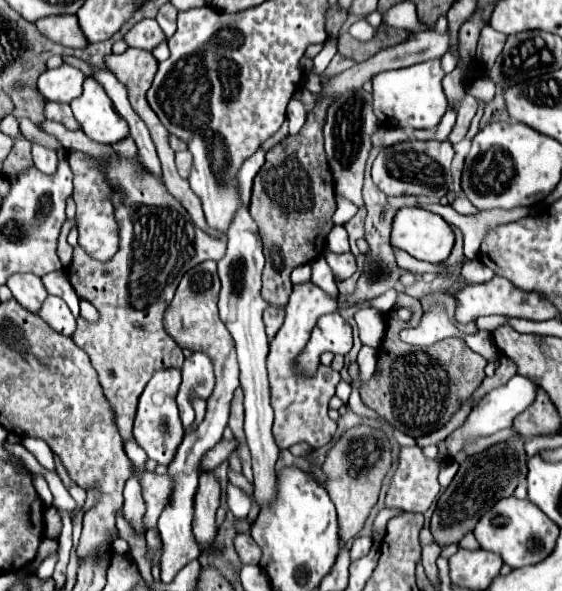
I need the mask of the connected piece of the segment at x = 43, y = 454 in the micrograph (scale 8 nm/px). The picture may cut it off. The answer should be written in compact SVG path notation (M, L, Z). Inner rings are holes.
M25 437L25 439L23 439L23 447L25 447L27 451L31 451L31 453L37 457L37 461L39 461L47 471L55 471L53 453L51 453L51 449L45 445L45 441Z

